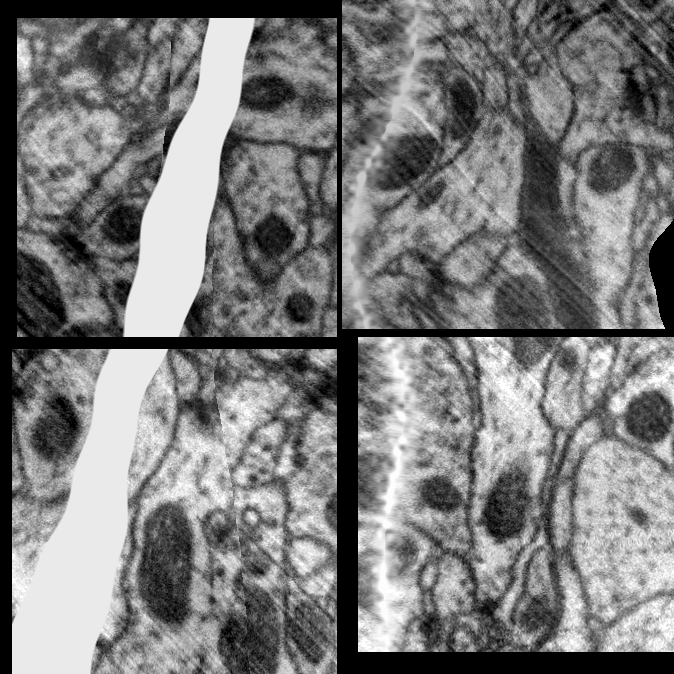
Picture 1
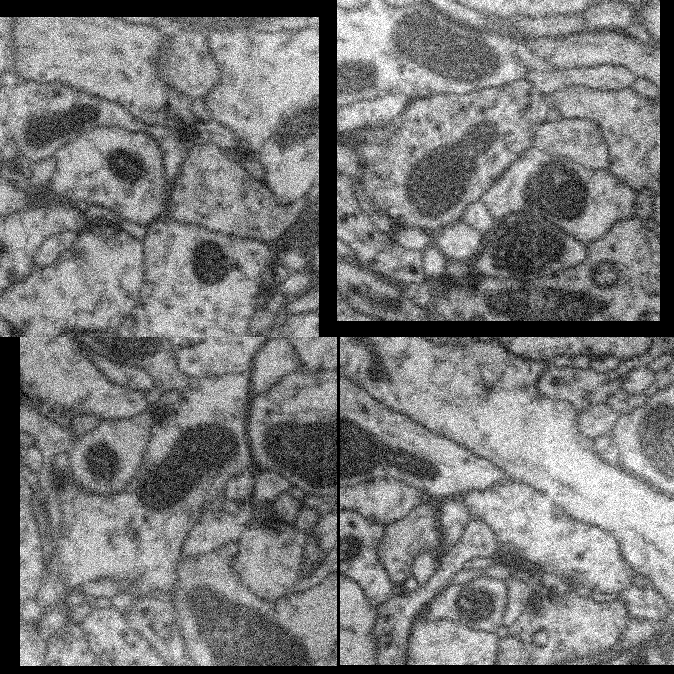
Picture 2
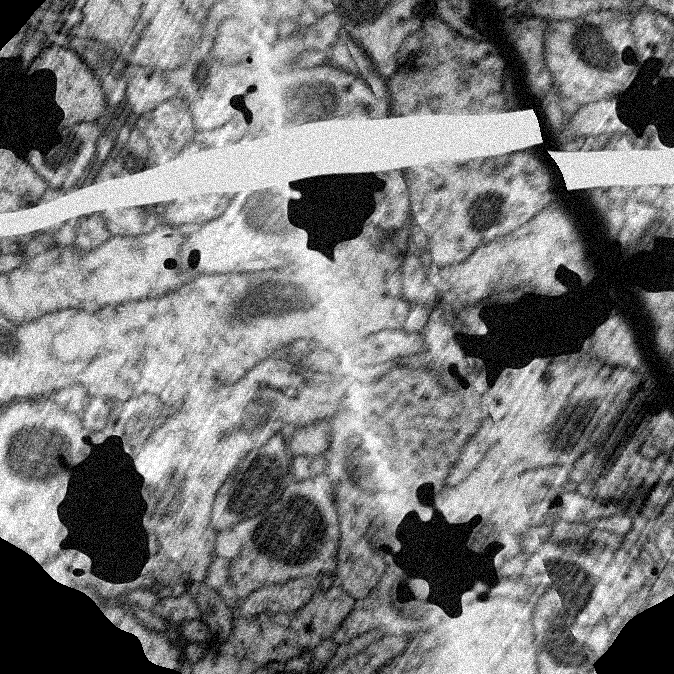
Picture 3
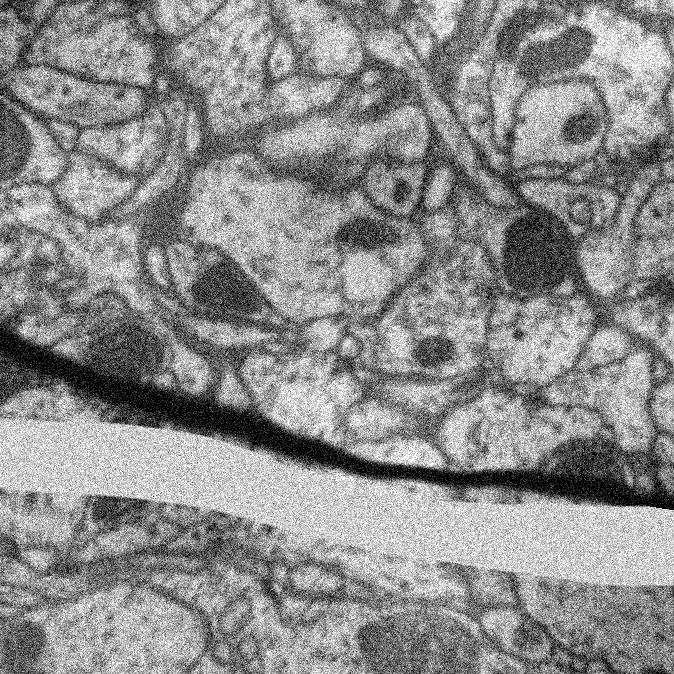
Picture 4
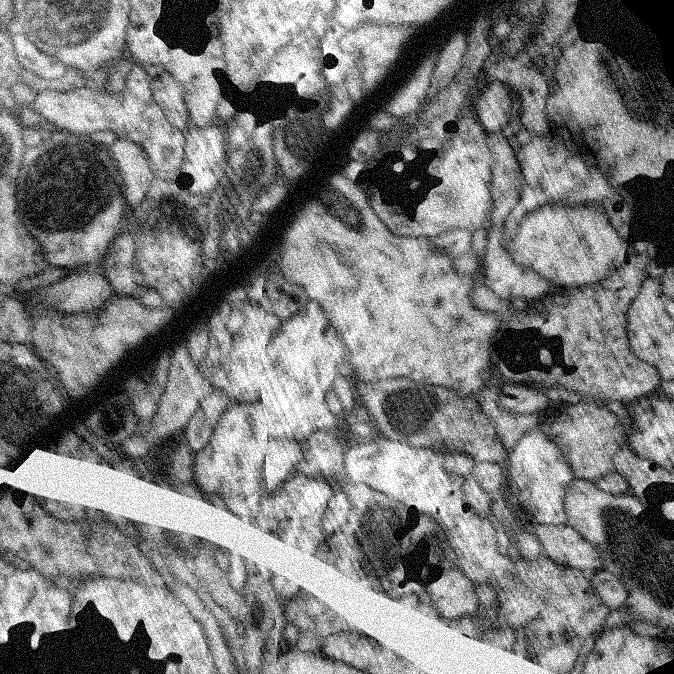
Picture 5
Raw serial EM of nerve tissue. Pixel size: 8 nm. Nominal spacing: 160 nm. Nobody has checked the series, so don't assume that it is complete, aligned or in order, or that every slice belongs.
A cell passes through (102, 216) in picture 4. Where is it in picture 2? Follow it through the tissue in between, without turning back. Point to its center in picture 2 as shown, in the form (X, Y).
(599, 419)

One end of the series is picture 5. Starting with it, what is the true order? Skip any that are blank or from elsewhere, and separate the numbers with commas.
5, 4, 2, 3, 1

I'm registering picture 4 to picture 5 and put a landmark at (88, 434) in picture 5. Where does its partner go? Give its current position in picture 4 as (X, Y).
(306, 582)

